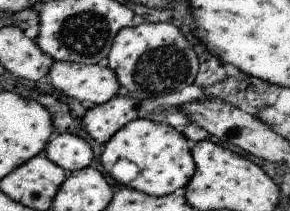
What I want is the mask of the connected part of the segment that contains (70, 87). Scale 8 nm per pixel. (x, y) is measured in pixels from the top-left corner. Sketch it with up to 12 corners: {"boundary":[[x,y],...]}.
{"boundary":[[60,60],[47,80],[91,107],[121,87],[109,66]]}

